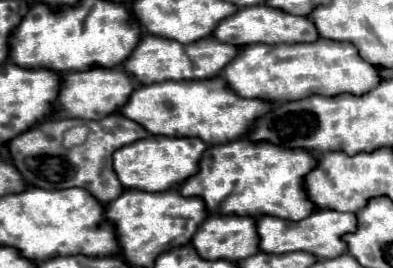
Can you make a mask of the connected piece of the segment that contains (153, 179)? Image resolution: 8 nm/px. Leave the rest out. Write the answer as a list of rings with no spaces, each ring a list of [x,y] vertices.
[[[148,136],[136,140],[114,154],[114,170],[124,188],[136,188],[146,192],[164,192],[180,186],[186,178],[196,174],[200,156],[206,144],[200,138],[168,138],[168,136]]]

